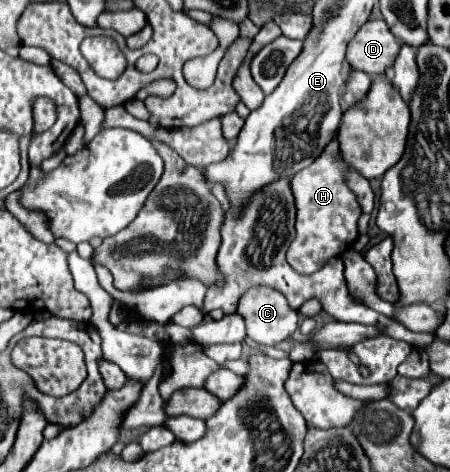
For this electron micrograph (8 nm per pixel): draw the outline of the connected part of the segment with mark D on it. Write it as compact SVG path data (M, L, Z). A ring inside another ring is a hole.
M368 20L348 42L346 62L352 68L376 76L382 74L396 58L400 42L388 30L384 20Z

